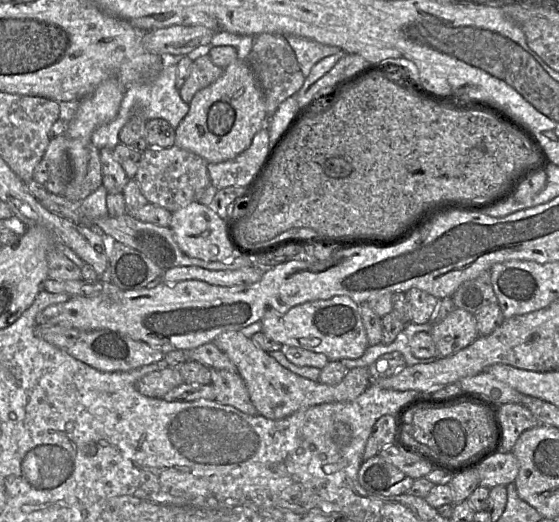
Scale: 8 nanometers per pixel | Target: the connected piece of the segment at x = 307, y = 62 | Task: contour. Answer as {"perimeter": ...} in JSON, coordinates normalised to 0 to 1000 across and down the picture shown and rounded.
{"perimeter":[[[515,67],[510,73],[528,100],[546,149],[553,144],[558,128],[574,113],[612,98],[601,88],[576,84],[544,71]]]}

